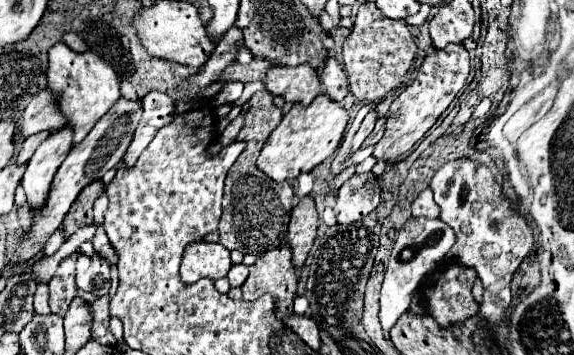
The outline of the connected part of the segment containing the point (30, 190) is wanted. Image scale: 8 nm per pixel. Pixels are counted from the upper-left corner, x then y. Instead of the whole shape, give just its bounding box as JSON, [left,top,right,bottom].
[22,125,74,209]

